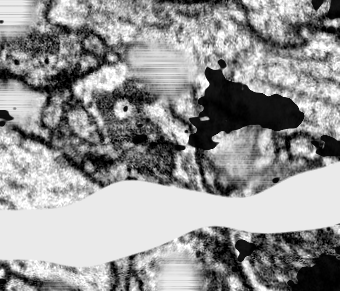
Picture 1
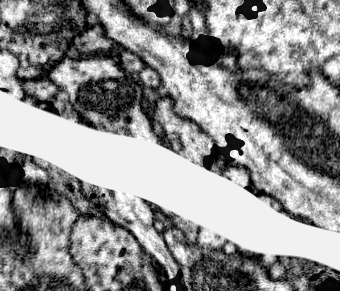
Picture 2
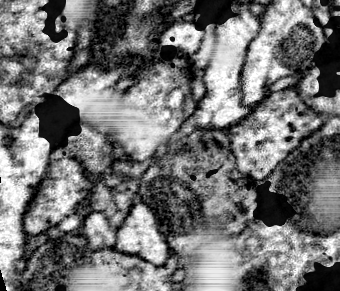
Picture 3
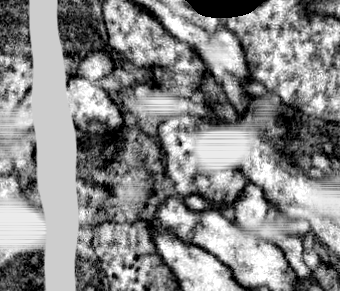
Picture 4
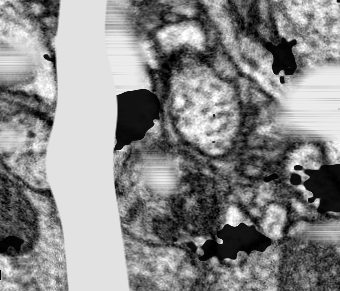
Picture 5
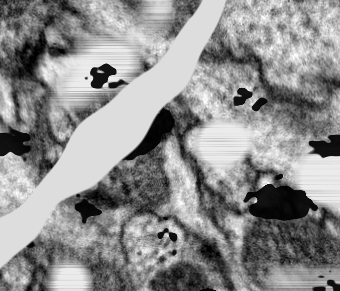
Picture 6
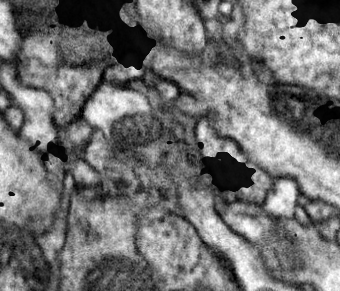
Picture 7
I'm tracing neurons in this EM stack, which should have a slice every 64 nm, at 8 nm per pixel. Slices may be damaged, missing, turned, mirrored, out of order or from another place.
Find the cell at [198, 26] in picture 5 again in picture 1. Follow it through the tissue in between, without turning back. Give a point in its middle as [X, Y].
[266, 152]

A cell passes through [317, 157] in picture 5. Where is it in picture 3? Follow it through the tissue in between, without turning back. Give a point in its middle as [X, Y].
[68, 183]

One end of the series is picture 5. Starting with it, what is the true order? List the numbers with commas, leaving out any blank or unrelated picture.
5, 3, 4, 7, 2, 6, 1

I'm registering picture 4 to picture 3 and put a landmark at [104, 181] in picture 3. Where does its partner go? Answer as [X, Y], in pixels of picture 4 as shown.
[146, 88]

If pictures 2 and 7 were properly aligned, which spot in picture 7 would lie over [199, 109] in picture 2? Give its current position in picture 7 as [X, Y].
[238, 125]

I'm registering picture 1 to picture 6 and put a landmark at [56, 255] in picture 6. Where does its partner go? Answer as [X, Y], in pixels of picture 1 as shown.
[63, 285]

